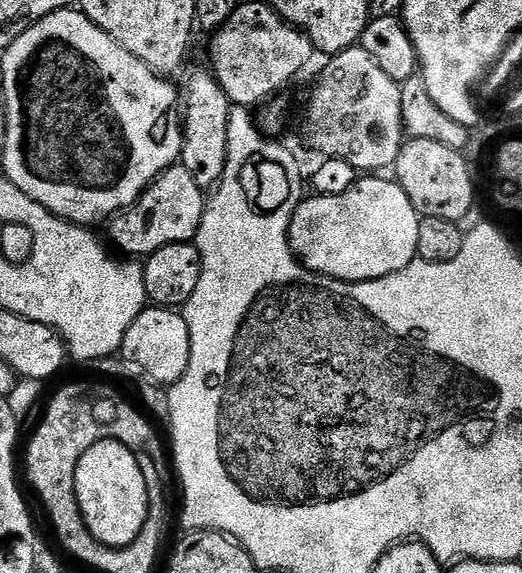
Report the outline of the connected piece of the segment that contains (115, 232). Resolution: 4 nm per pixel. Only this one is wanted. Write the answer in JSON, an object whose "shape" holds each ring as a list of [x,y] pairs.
{"shape":[[[168,167],[157,176],[157,180],[140,195],[133,206],[120,215],[113,216],[108,224],[109,235],[114,243],[112,246],[118,252],[126,251],[121,253],[129,257],[148,257],[163,249],[163,245],[194,242],[203,221],[206,202],[206,192],[201,191],[199,185],[195,185],[191,173],[187,173],[185,167]]]}

